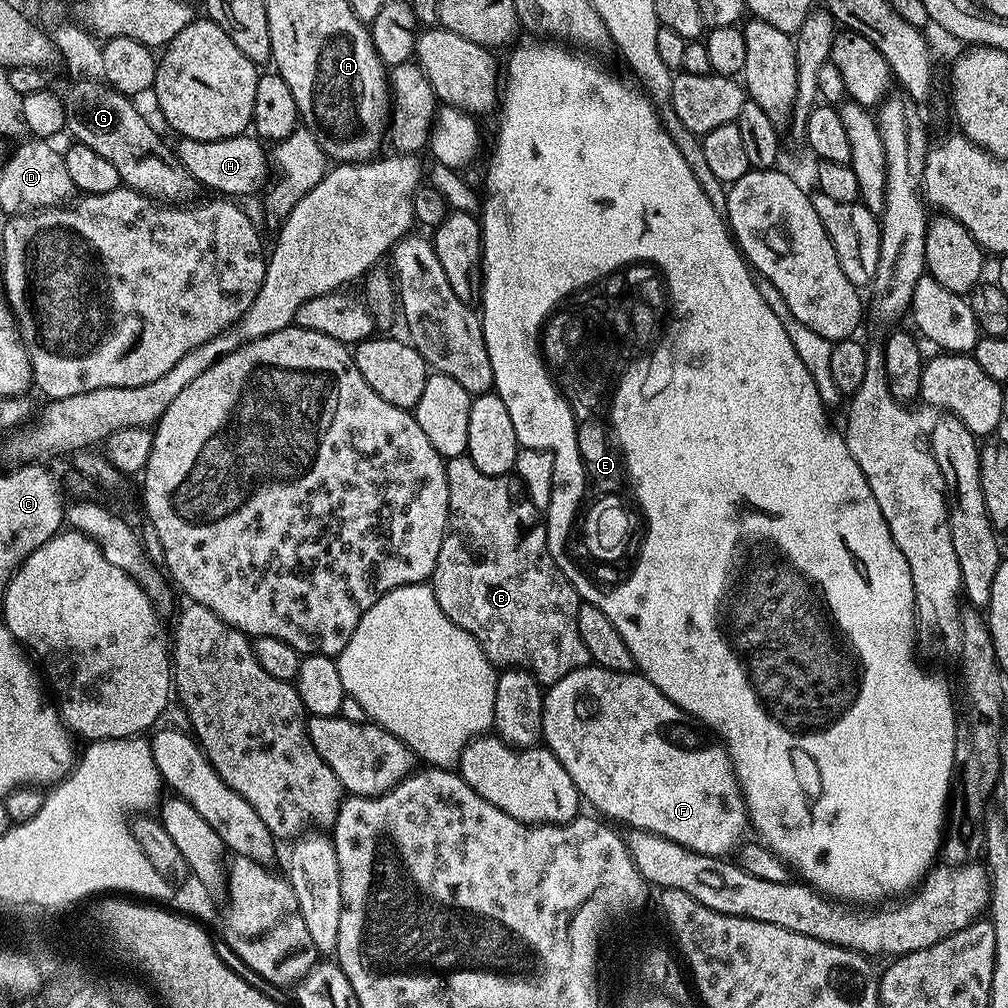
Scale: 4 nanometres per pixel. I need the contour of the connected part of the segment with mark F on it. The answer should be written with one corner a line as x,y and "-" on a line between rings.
595,666
579,668
570,674
566,674
557,684
551,685
544,693
542,730
544,731
543,743
556,755
558,762
562,762
562,766
566,766
566,774
570,774
570,778
574,778
574,786
579,790
581,797
587,803
589,800
597,808
595,811
601,817
607,818
617,825
629,824
629,829
637,832
652,832
655,836
673,840
674,843
688,848
691,852
717,858
727,857
729,855
727,852
734,851
739,846
744,831
747,830
748,826
750,828
749,806
745,800
740,779
736,775
736,765
732,763
727,748
715,739
713,739
714,741
708,740
707,734
709,735
709,733
693,717
682,711
677,704
670,702
670,698
666,698
666,694
662,694
662,690
658,690
658,686
654,686
643,674
611,672
605,668

